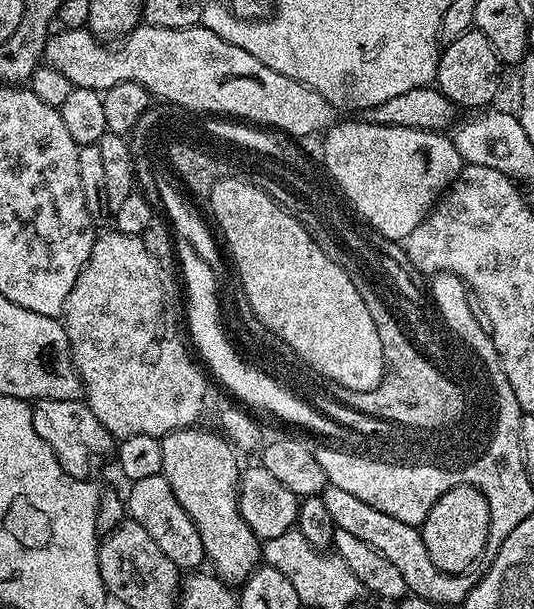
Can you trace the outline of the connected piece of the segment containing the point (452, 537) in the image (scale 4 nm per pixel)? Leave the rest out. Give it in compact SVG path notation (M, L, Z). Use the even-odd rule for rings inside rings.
M459 485L449 491L445 491L436 499L431 509L427 513L426 519L421 526L423 542L425 543L425 551L429 551L429 559L433 559L433 563L441 571L446 573L466 574L467 569L479 556L483 553L483 548L488 548L489 538L491 535L491 512L489 511L489 503L485 499L485 495L480 489L476 489L474 485Z

